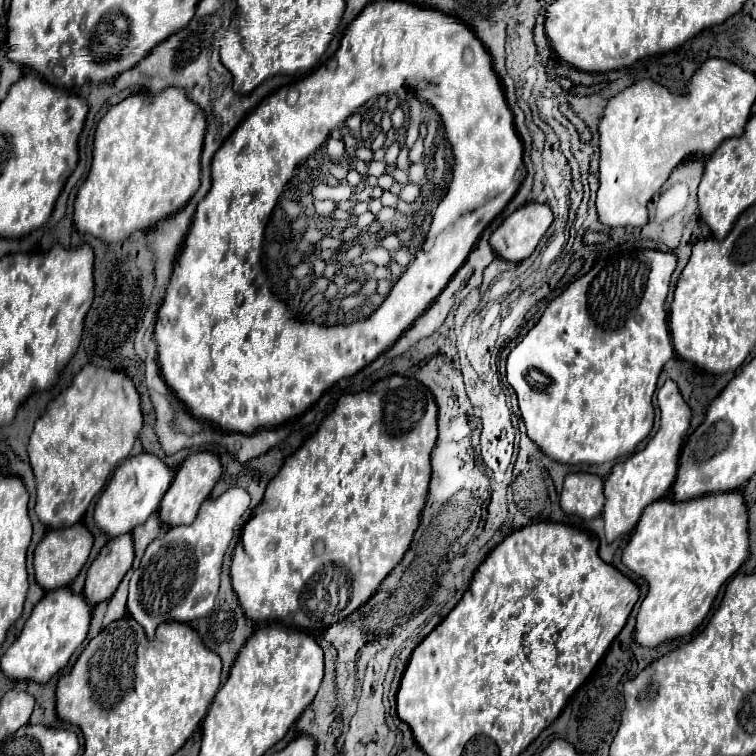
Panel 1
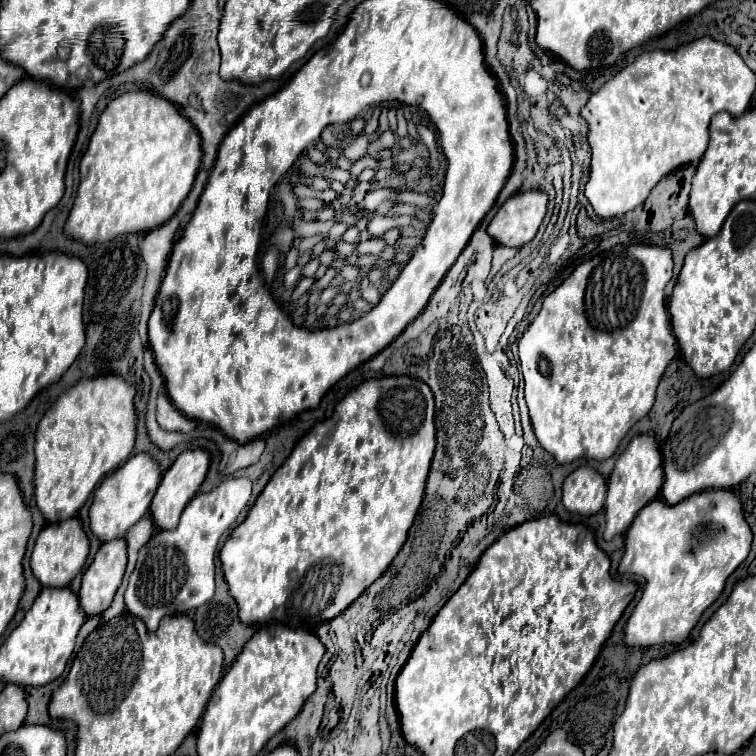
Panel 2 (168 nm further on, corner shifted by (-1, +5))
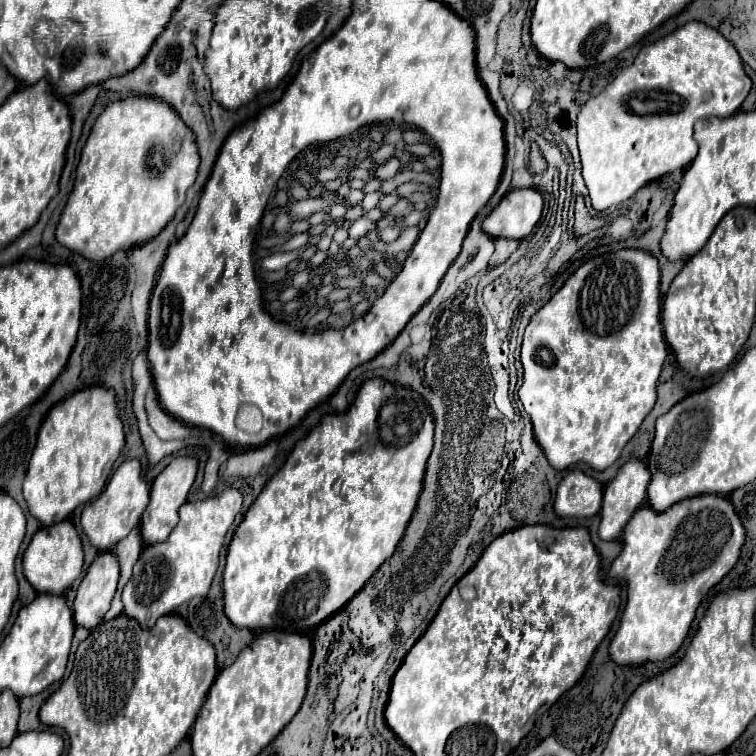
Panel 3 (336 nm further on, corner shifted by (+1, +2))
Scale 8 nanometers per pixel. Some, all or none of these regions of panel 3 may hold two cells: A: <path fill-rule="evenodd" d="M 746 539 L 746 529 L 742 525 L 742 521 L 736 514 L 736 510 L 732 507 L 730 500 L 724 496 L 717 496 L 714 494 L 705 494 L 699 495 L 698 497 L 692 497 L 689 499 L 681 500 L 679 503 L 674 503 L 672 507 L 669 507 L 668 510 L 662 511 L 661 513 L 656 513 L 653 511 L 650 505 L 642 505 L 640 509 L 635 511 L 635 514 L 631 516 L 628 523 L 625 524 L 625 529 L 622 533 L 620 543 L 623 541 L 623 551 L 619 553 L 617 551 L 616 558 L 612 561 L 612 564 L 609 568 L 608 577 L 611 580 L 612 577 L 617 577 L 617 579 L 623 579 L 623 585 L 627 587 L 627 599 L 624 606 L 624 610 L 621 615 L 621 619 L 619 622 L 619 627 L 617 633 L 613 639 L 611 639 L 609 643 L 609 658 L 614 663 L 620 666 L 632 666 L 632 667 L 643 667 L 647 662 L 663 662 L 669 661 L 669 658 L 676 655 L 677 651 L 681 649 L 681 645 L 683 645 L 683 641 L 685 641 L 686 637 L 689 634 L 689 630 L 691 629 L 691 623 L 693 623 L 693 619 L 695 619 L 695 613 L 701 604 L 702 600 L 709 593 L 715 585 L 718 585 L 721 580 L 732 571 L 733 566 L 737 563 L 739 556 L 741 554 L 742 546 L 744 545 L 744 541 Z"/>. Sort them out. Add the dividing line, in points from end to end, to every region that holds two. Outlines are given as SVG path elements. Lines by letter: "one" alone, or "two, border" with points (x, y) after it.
A: one

